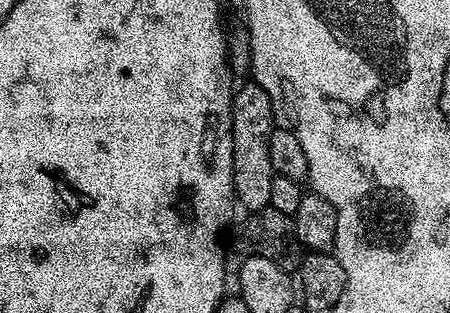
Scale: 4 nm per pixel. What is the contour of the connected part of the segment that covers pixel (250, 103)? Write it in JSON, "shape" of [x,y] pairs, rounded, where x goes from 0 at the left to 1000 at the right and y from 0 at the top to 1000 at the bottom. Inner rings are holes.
{"shape":[[[547,259],[547,275],[529,272],[518,307],[518,613],[529,649],[547,658],[547,674],[569,677],[598,658],[602,588],[611,565],[598,495],[598,425],[611,412],[607,335],[593,294],[569,262]]]}

